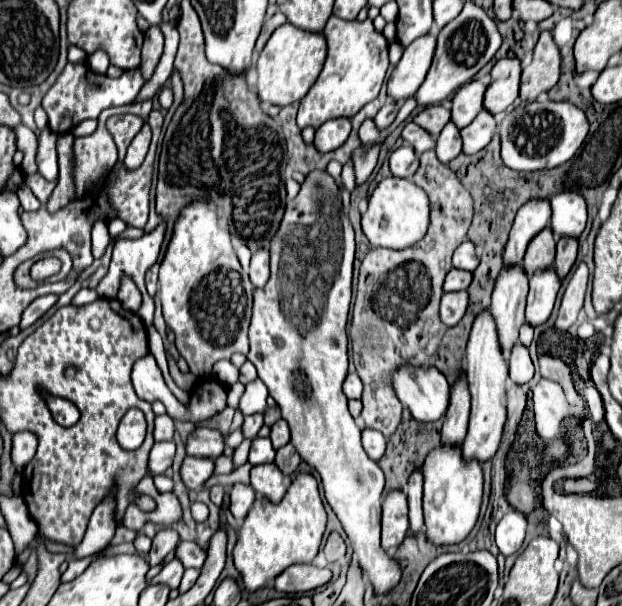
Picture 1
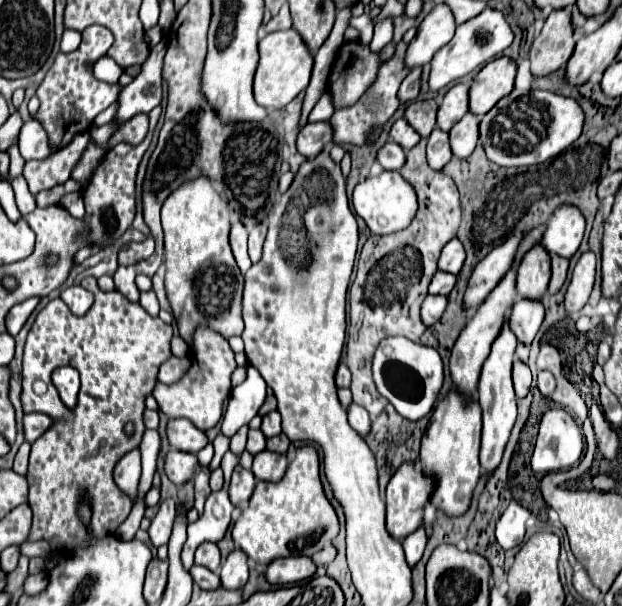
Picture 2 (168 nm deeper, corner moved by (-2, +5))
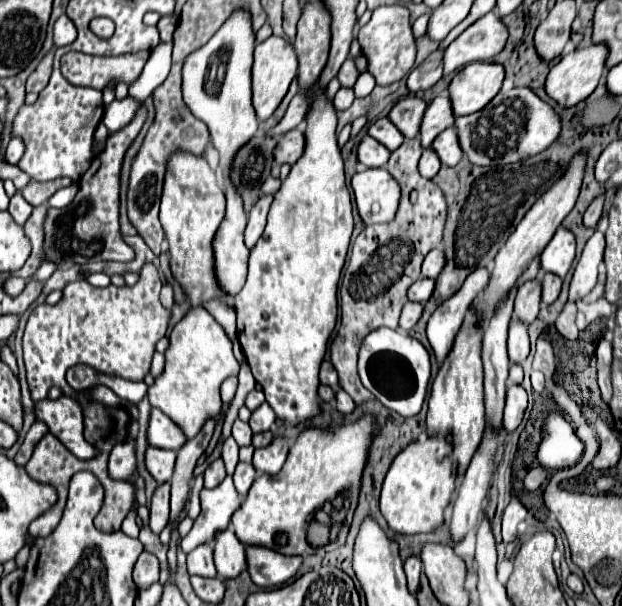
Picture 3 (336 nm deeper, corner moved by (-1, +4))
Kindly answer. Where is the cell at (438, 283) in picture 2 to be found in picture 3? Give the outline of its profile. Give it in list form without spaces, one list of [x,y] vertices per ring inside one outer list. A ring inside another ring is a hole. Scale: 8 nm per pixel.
[[[419,279],[409,287],[409,299],[425,303],[429,301],[429,295],[433,295],[433,287],[435,287],[435,279]]]

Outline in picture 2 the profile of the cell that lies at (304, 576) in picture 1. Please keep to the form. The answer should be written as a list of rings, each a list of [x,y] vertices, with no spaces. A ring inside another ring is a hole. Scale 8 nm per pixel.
[[[306,556],[276,558],[266,566],[266,580],[270,584],[296,584],[314,576],[316,564]]]

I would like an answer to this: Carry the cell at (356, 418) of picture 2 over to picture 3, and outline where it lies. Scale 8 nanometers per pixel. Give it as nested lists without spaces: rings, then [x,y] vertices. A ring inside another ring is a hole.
[[[343,389],[337,391],[337,409],[339,409],[343,415],[349,415],[349,413],[355,411],[355,403],[353,403],[353,399],[351,399]]]

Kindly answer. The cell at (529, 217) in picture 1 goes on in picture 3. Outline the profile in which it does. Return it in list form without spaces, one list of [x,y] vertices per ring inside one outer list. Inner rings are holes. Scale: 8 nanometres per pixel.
[[[485,267],[475,269],[469,275],[469,279],[465,279],[457,295],[439,305],[431,315],[427,323],[427,339],[439,363],[443,363],[445,355],[449,355],[449,347],[453,347],[453,335],[457,335],[457,331],[461,329],[461,323],[465,321],[469,307],[483,293],[487,283],[489,283],[489,271]]]

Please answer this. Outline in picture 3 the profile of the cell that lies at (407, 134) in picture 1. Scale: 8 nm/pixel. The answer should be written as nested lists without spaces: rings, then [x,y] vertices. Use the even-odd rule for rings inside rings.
[[[387,117],[377,119],[377,121],[369,127],[369,135],[375,137],[379,143],[383,143],[389,151],[395,151],[395,149],[401,147],[401,143],[405,141],[405,137],[401,135],[401,131],[399,131]]]

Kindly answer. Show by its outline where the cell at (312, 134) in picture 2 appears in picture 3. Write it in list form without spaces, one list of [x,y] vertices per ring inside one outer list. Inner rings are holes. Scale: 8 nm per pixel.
[[[293,129],[289,133],[285,133],[285,139],[279,141],[277,149],[275,149],[275,161],[277,163],[297,163],[301,159],[305,151],[305,135],[301,129]]]

